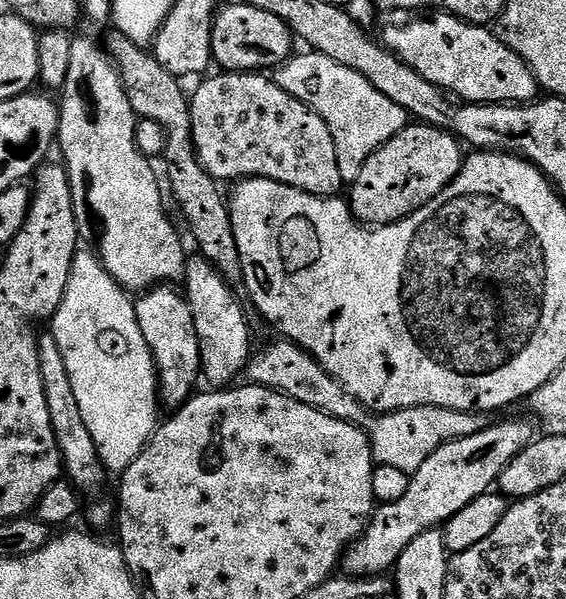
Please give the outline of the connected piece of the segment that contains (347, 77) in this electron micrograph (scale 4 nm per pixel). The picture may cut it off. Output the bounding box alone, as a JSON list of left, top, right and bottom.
[274,53,409,184]

